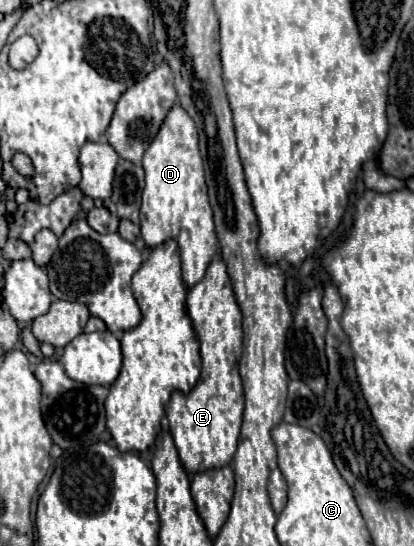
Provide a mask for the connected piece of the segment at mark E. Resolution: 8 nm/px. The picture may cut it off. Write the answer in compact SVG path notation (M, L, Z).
M220 258L208 266L204 280L188 290L186 302L196 338L202 344L202 374L190 394L172 394L170 404L166 406L166 416L180 462L188 474L194 474L224 464L228 466L232 462L244 410L244 392L238 376L238 360L242 354L242 314L226 266Z

